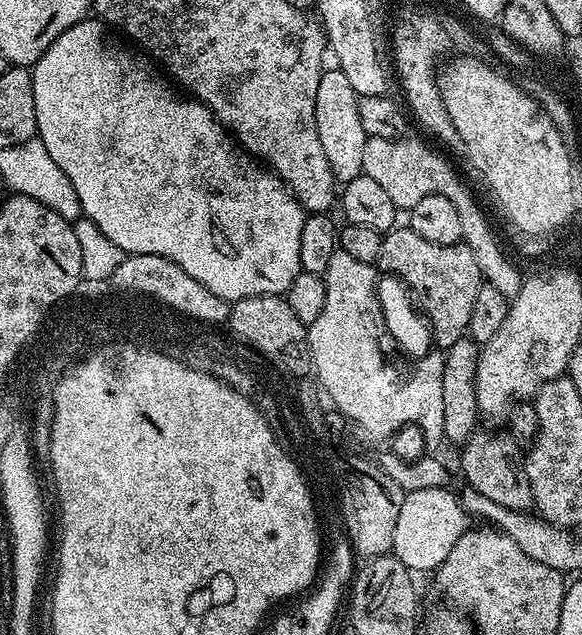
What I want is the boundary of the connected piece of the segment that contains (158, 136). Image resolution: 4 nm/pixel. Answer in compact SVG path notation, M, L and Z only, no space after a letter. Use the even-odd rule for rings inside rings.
M89 16L84 21L66 28L66 32L62 32L62 36L58 36L58 40L54 40L54 44L50 44L50 48L46 48L43 56L38 59L35 66L31 67L37 135L42 140L42 144L46 144L46 152L50 152L54 164L58 164L58 168L66 172L70 184L74 184L74 192L78 192L81 215L98 224L98 228L102 230L102 236L114 240L114 244L118 244L118 248L122 248L125 255L162 256L178 264L182 272L194 276L198 284L210 288L214 296L223 298L229 304L250 296L287 295L290 284L294 284L296 277L302 273L298 248L302 248L305 210L300 207L298 200L288 189L288 185L277 174L273 174L237 145L232 135L213 116L209 106L183 93L175 94L168 87L169 79L157 69L153 59L137 52L131 45L123 46L115 36L117 37L99 18Z

